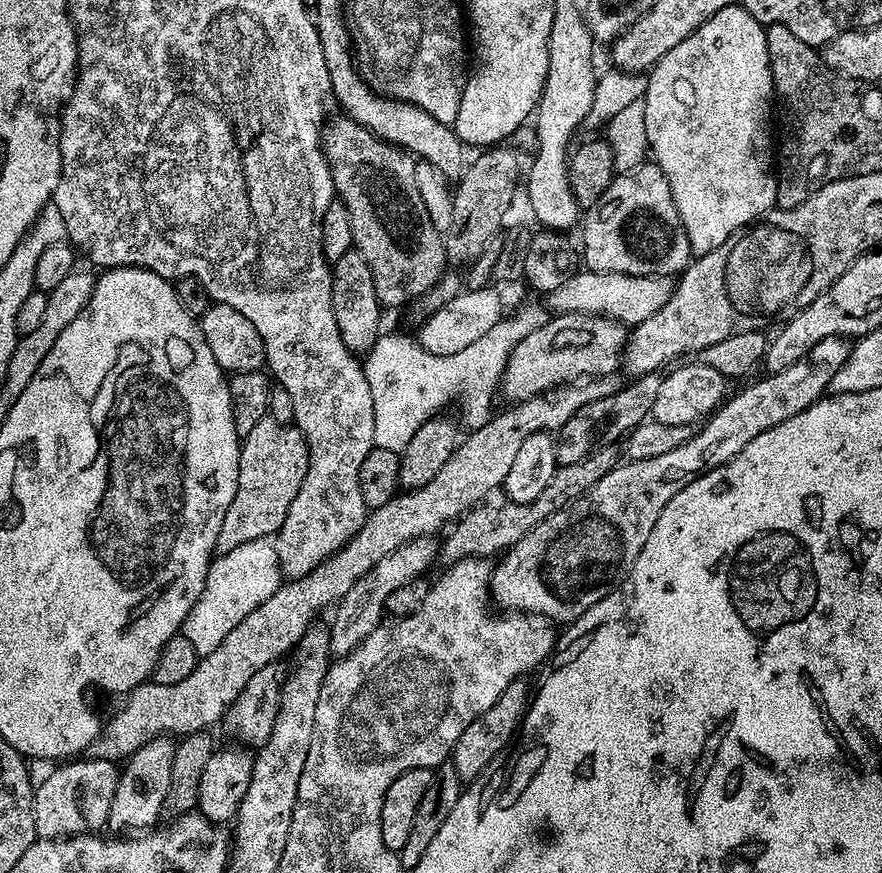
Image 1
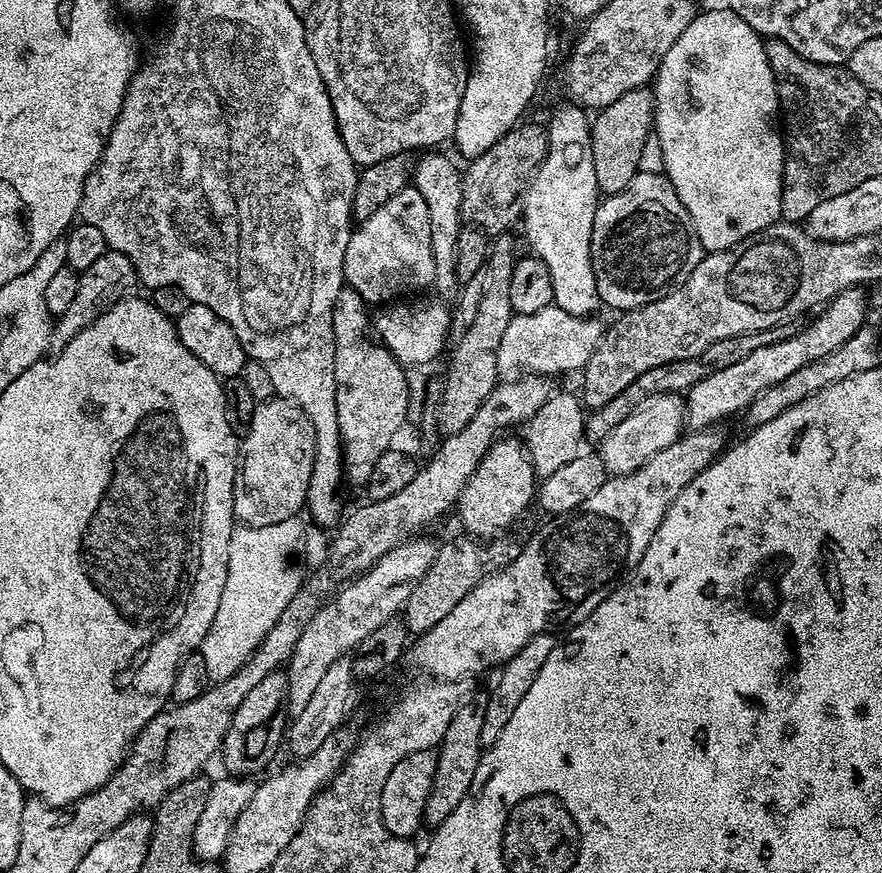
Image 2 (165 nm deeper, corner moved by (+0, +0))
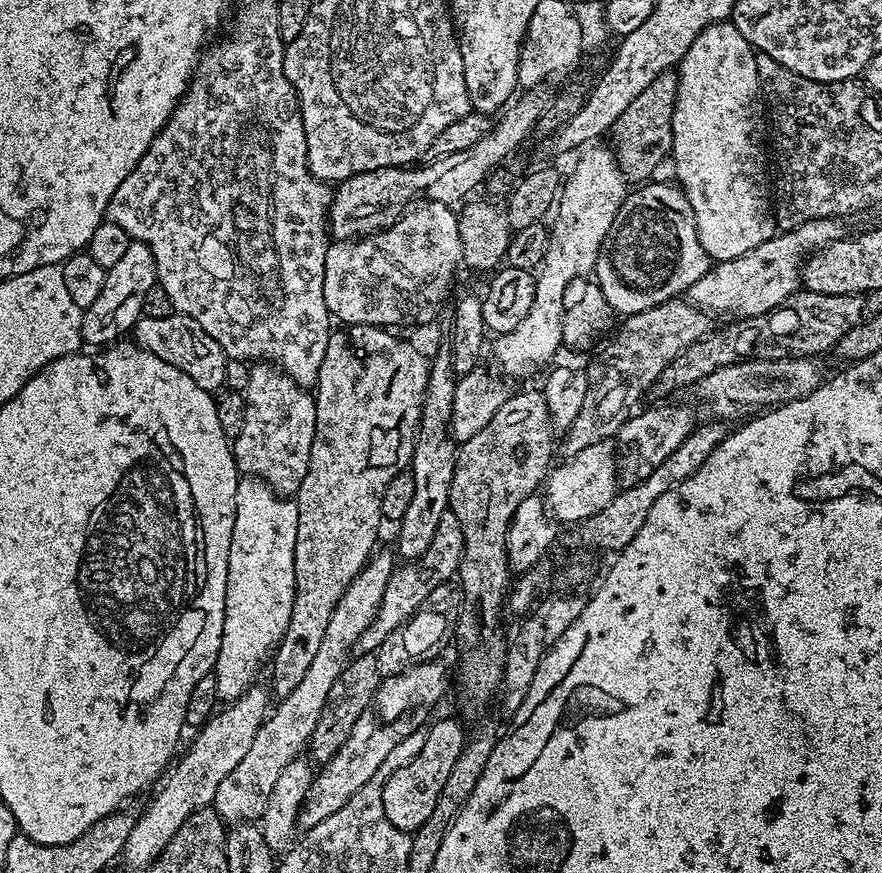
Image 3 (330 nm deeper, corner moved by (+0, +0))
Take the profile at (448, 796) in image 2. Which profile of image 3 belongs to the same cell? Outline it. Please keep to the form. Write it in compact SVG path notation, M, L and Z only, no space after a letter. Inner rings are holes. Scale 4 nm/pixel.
M543 391L516 392L513 396L511 393L502 402L494 418L490 418L490 422L486 422L486 426L482 426L482 430L478 430L474 438L459 445L456 453L448 507L458 518L458 526L462 526L462 538L464 539L464 558L460 561L458 573L458 587L464 597L458 614L454 640L460 643L461 714L459 715L465 721L478 719L487 710L492 695L495 692L497 695L504 683L508 636L503 626L500 625L500 619L504 614L506 615L510 581L514 576L513 570L508 565L507 530L511 519L514 518L515 510L518 509L518 504L527 496L533 495L545 483L550 465L553 463L552 436L554 437L554 429Z

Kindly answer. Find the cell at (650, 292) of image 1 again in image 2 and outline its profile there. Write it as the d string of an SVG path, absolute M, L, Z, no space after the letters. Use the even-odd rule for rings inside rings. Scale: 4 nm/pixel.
M555 306L525 316L513 315L498 346L498 366L501 373L535 374L545 378L552 378L559 372L579 373L606 331L606 324L596 319L566 314L566 310Z

